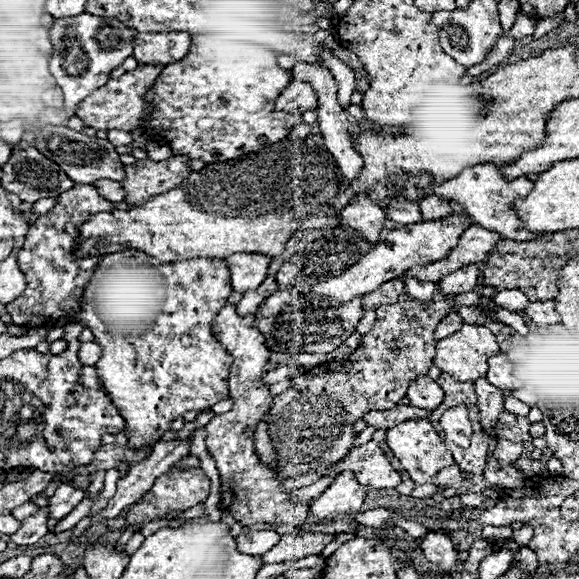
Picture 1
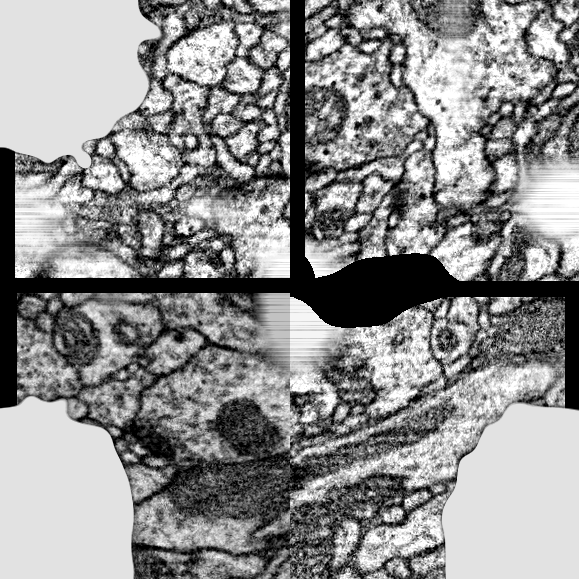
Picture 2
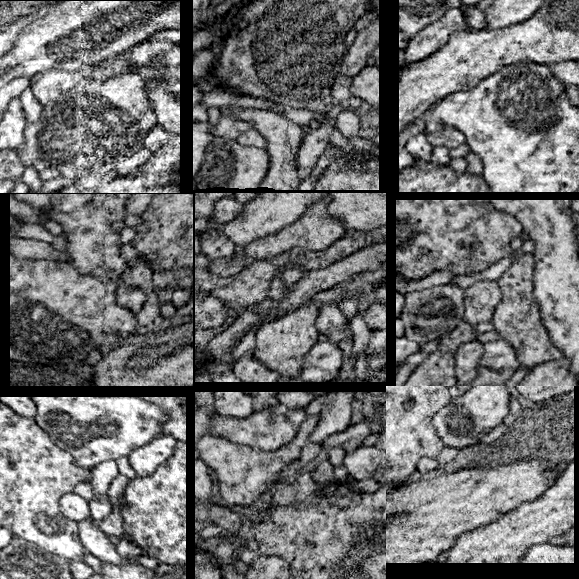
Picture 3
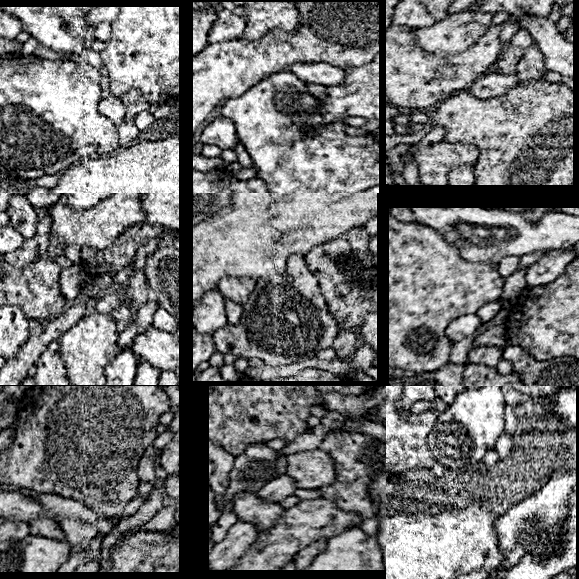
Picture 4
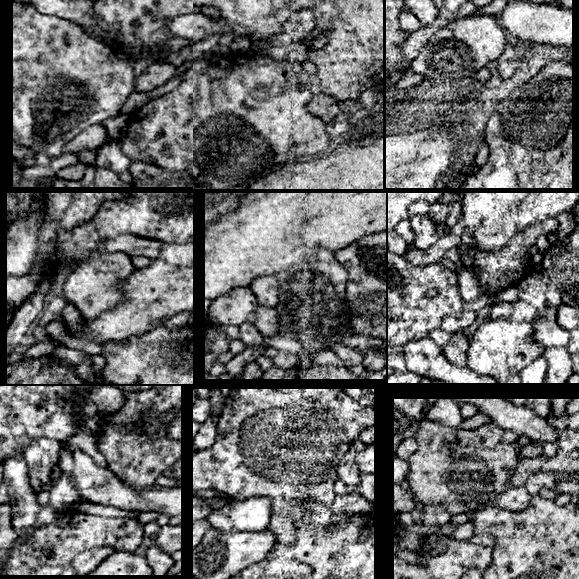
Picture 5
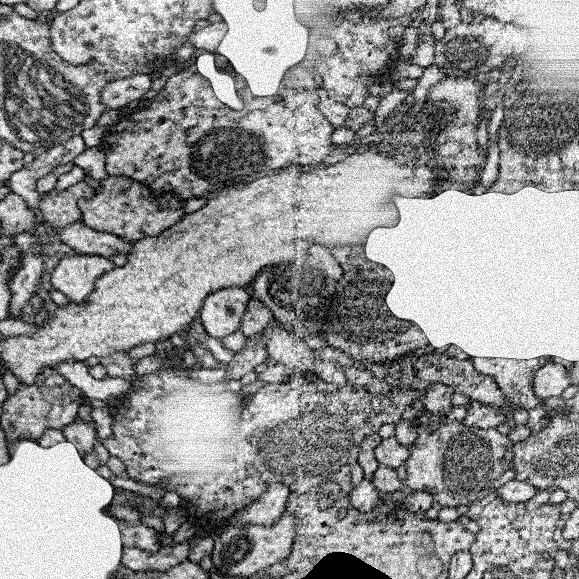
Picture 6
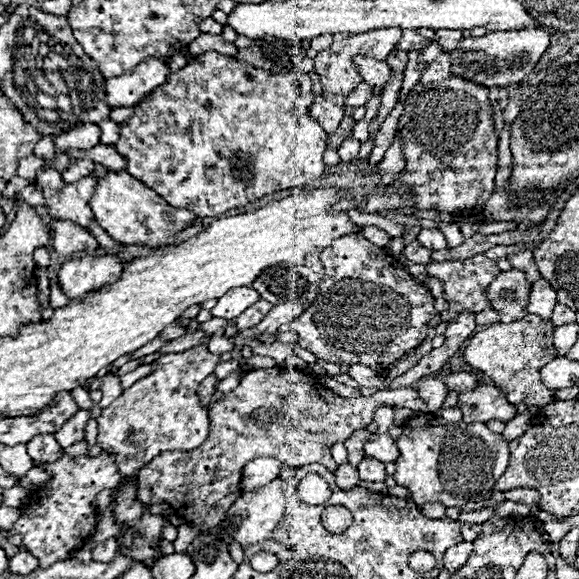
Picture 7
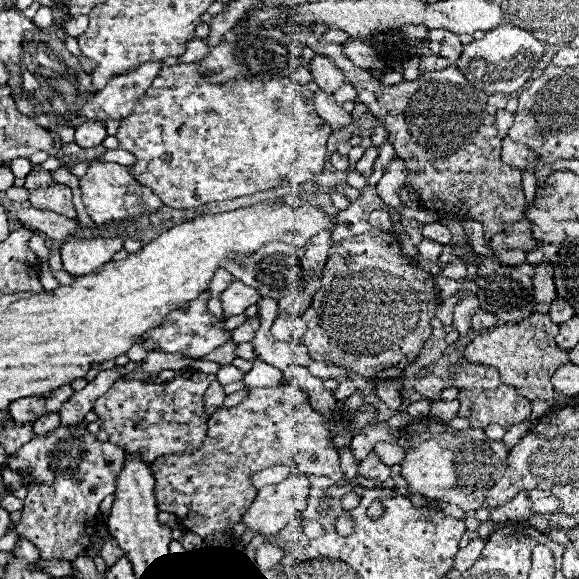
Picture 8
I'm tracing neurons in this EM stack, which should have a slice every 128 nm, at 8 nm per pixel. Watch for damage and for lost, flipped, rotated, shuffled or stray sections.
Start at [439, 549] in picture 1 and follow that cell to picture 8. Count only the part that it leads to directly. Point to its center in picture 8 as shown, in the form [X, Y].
[372, 468]

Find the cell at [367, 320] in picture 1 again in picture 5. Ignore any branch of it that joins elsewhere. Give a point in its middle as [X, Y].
[375, 359]

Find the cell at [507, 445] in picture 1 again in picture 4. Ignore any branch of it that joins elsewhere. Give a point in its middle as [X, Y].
[539, 4]

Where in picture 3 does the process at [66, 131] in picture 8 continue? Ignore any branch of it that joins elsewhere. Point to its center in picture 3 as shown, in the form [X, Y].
[96, 543]

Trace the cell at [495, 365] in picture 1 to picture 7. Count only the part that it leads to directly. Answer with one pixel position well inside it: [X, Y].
[560, 374]

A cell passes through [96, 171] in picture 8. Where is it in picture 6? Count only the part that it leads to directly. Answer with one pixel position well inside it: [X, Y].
[134, 212]

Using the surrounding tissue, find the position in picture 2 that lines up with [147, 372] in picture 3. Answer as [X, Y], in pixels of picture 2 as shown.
[320, 478]

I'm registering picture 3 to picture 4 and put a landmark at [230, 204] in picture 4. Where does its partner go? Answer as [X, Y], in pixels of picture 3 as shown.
[39, 7]

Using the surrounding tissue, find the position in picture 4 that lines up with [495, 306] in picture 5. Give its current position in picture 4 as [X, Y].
[92, 301]

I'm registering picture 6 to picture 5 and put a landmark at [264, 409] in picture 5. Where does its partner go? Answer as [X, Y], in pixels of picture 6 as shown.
[280, 413]

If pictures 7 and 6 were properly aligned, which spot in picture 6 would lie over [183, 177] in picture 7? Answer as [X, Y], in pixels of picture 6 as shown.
[160, 168]

